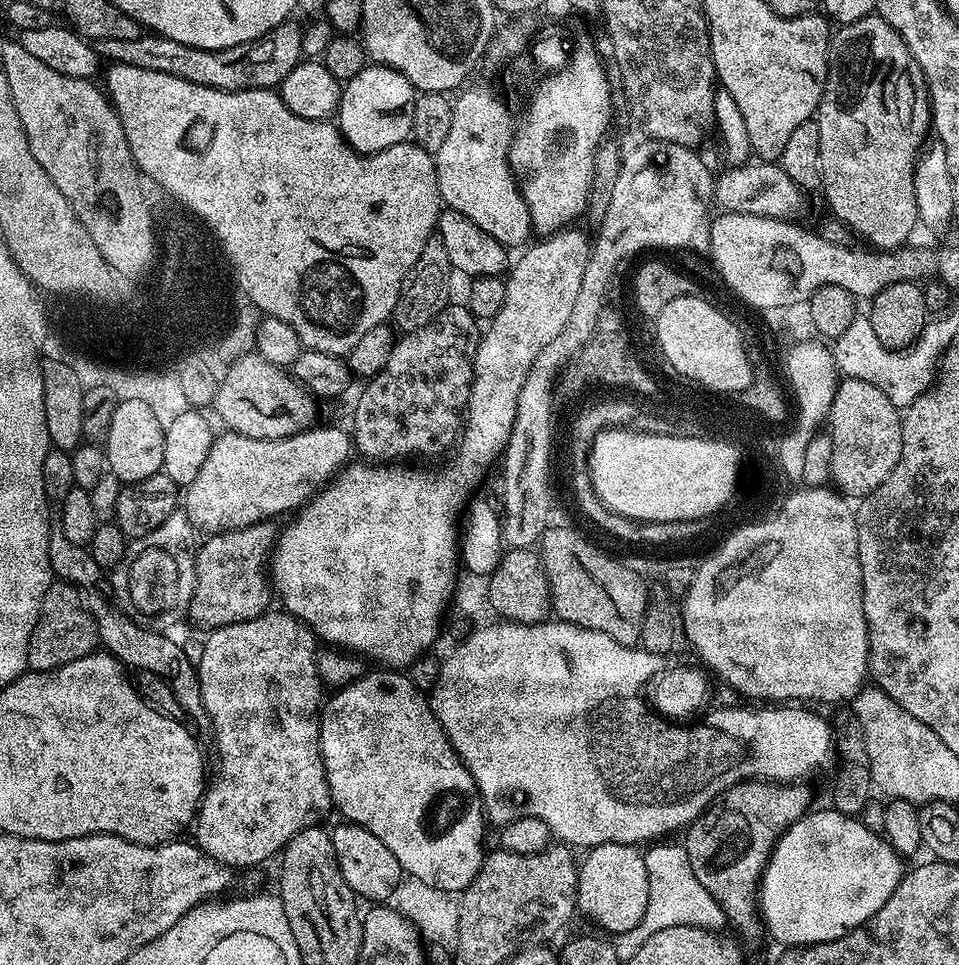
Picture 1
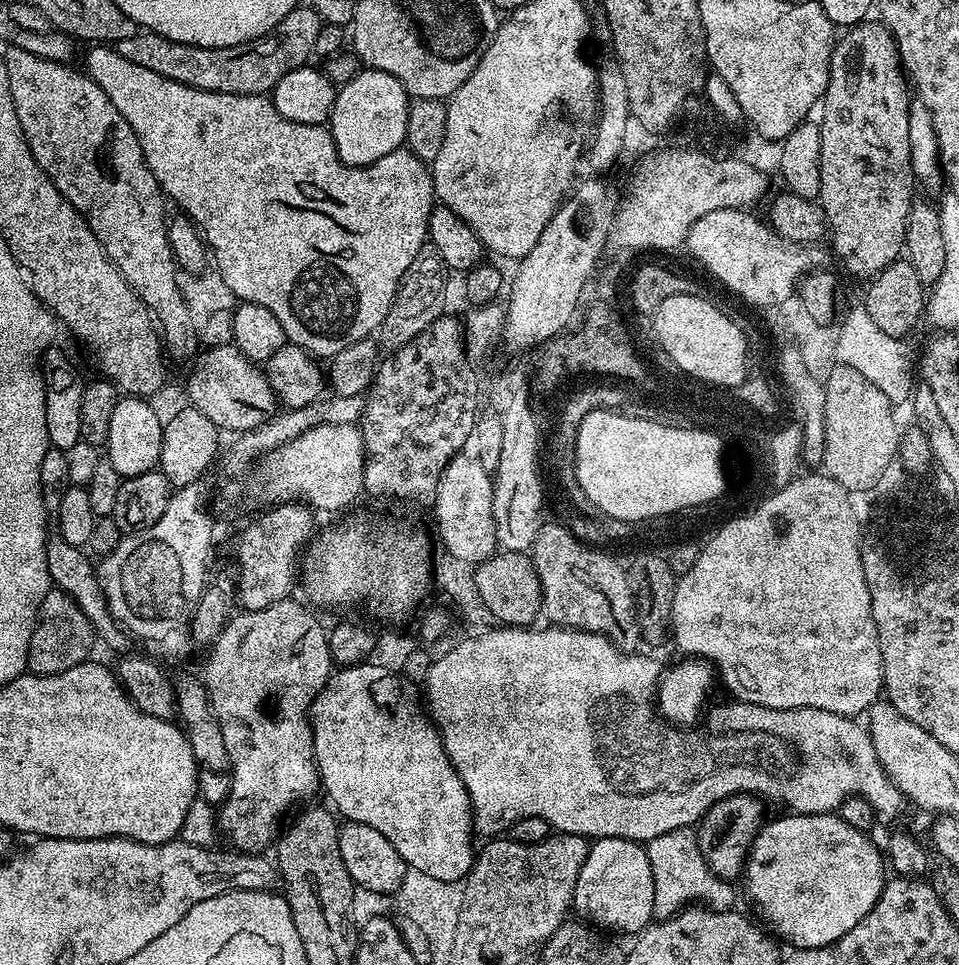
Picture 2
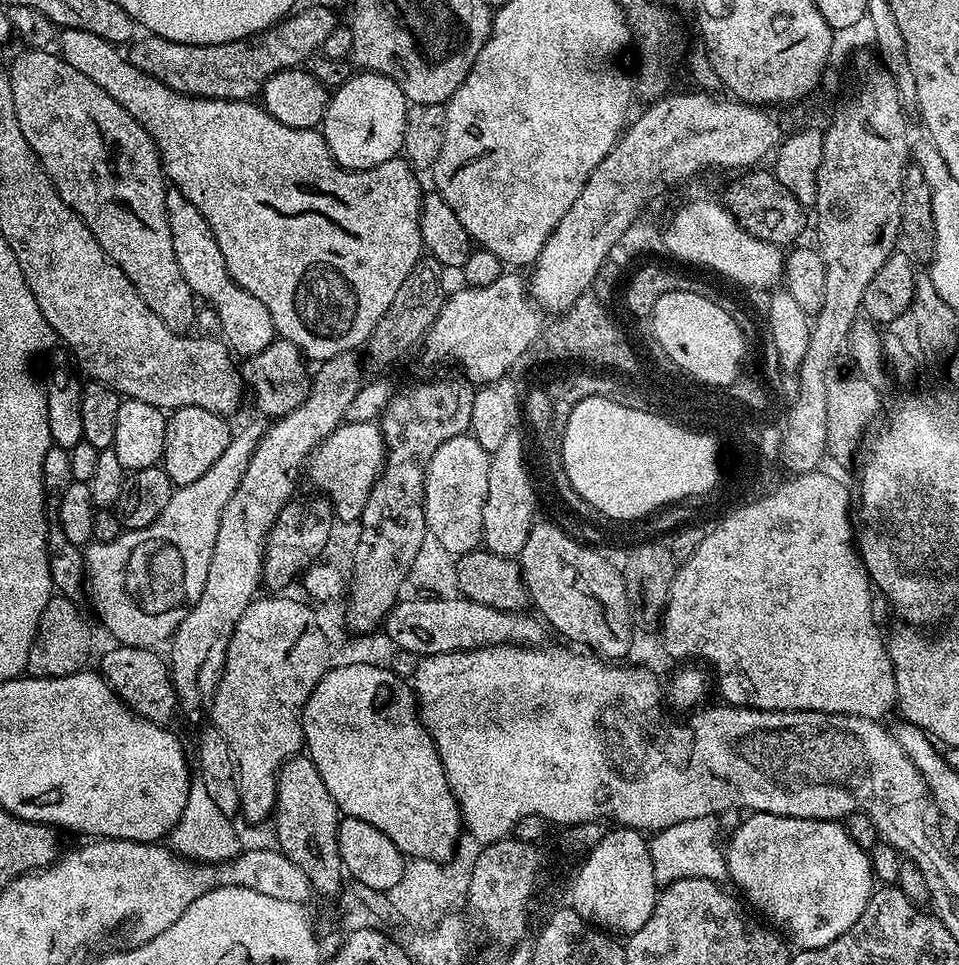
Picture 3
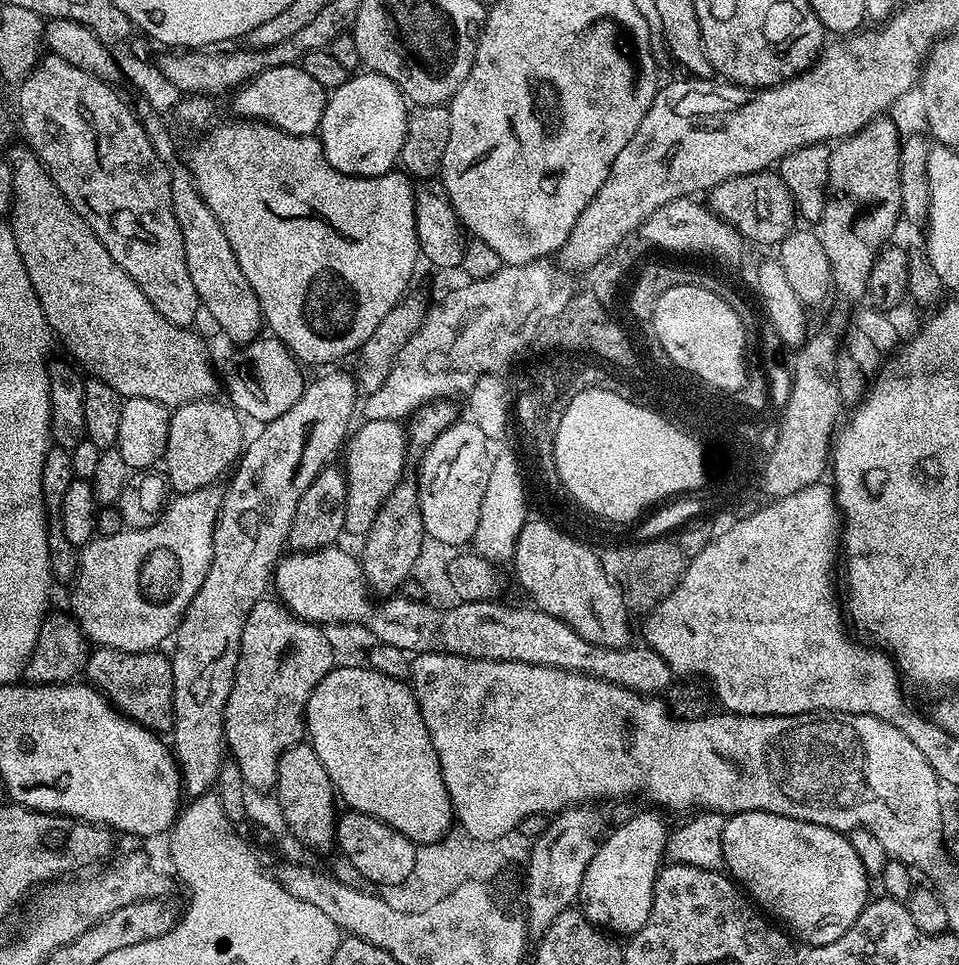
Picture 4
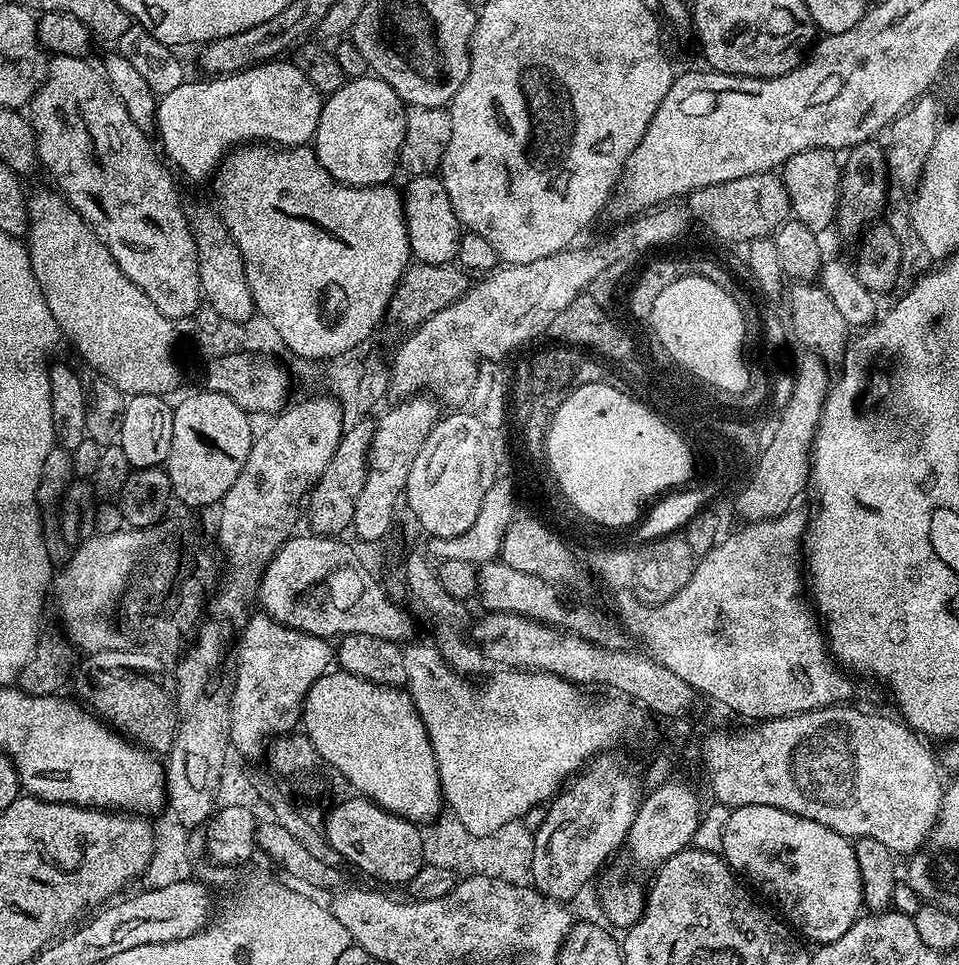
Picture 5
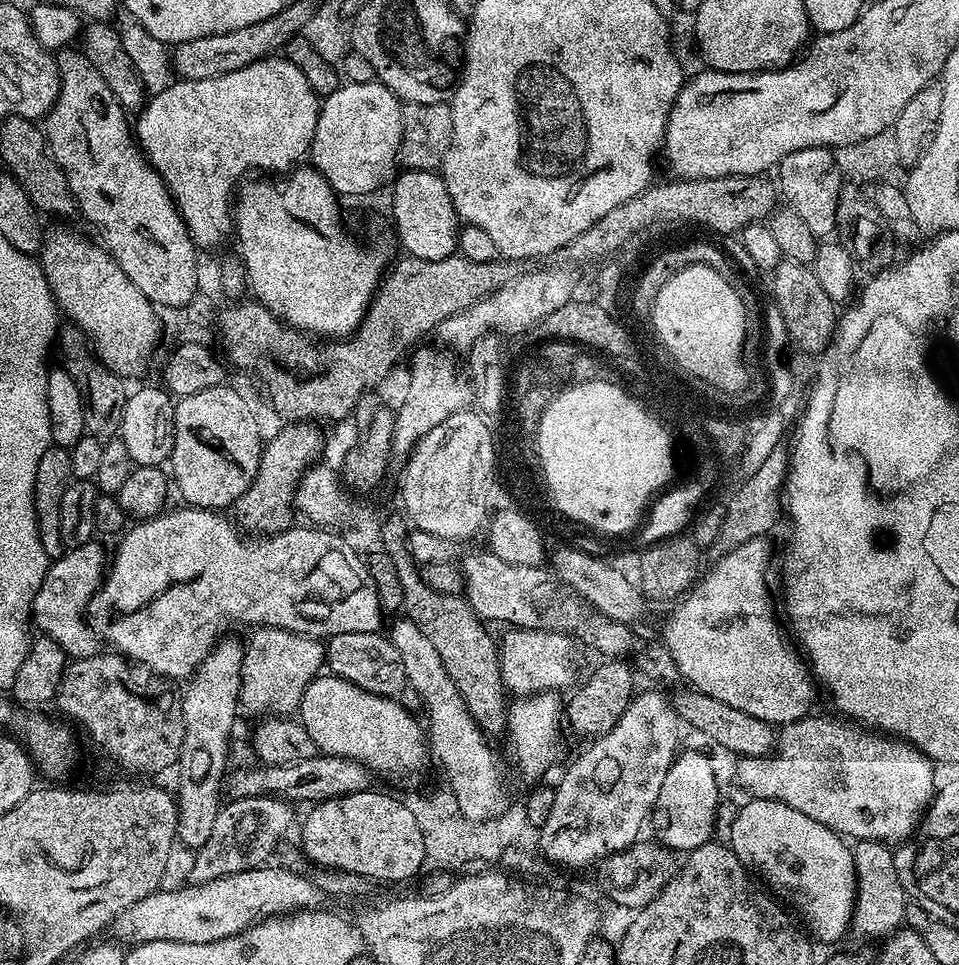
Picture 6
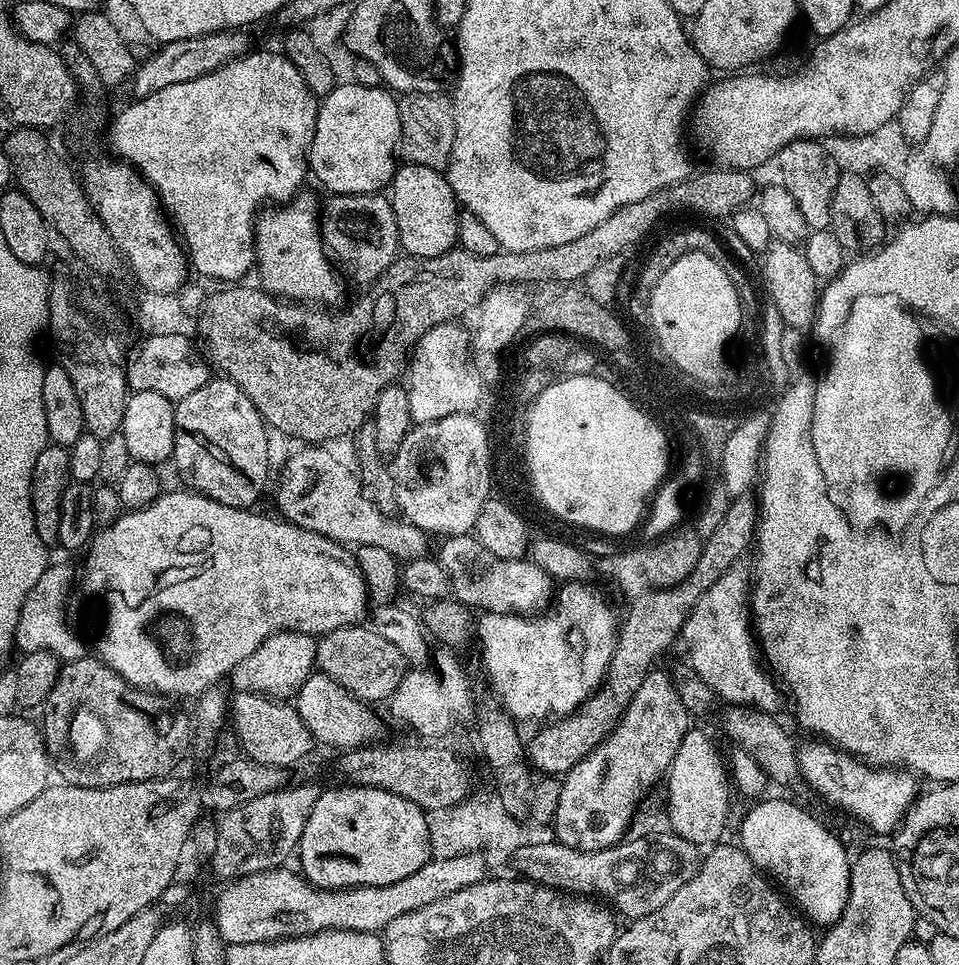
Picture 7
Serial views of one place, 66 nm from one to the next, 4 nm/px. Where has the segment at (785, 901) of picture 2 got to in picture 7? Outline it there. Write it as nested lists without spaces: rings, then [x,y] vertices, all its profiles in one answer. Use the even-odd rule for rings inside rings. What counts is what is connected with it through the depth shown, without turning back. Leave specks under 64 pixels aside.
[[[760,798],[756,804],[745,811],[744,817],[740,820],[738,829],[739,847],[743,848],[750,862],[759,868],[765,876],[771,878],[787,895],[791,903],[813,925],[824,924],[831,926],[842,914],[842,910],[848,901],[848,887],[850,886],[850,852],[844,849],[844,844],[819,820],[811,816],[804,808],[799,808],[792,800],[768,800]]]

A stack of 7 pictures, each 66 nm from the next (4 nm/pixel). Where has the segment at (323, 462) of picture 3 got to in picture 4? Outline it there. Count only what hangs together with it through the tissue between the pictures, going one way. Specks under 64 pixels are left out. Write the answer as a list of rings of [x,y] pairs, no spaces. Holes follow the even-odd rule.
[[[364,420],[361,428],[351,433],[348,452],[348,513],[344,519],[347,535],[363,537],[400,481],[405,479],[404,459],[410,453],[408,433],[399,420]]]

